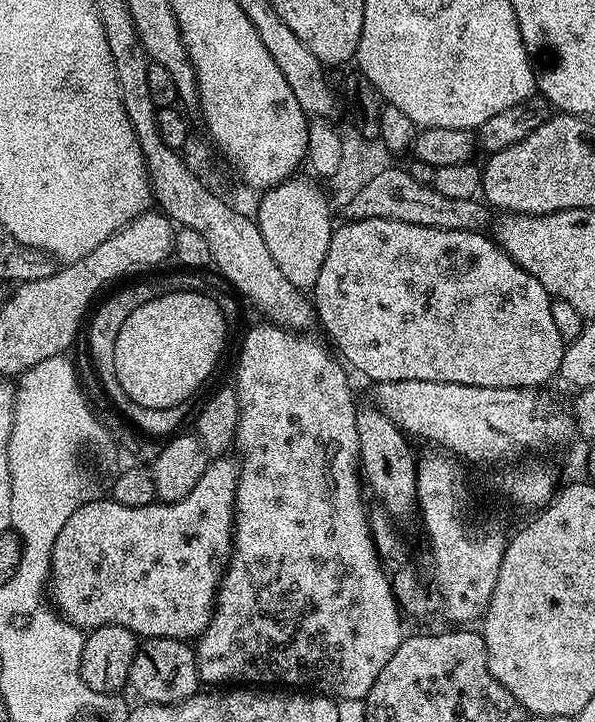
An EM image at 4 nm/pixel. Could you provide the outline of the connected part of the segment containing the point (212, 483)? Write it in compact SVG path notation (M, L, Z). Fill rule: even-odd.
M216 458L198 478L198 486L181 500L122 506L116 500L93 498L70 518L58 533L52 551L50 600L65 620L81 630L107 624L126 626L137 637L195 641L204 633L216 607L216 589L232 554L232 525L236 503L235 459Z

